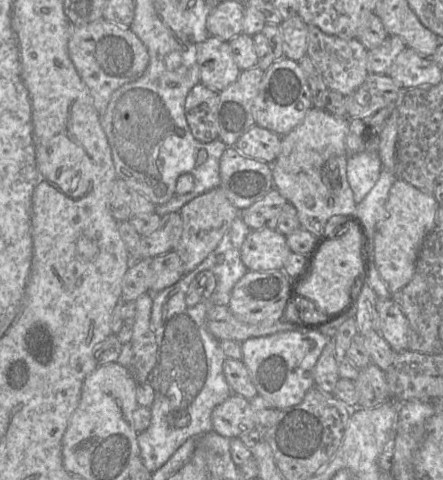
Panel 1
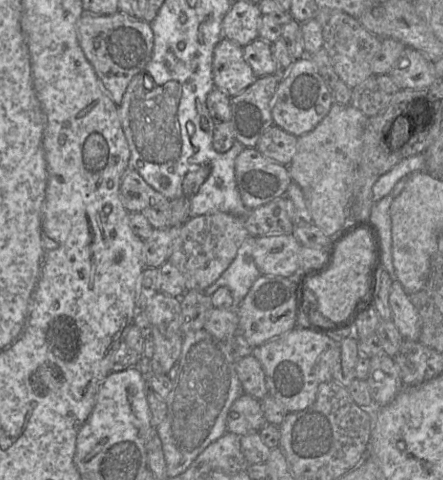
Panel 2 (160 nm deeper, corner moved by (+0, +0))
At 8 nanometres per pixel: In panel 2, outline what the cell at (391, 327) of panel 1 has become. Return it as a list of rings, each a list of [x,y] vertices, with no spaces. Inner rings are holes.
[[[392,280],[389,303],[392,321],[405,339],[417,341],[421,332],[421,320],[418,311],[410,301],[409,295],[398,280]]]

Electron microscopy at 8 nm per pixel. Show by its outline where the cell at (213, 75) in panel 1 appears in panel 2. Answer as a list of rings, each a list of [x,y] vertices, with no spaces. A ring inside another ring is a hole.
[[[221,38],[214,48],[212,73],[215,88],[229,97],[240,94],[257,79],[243,57],[243,48],[227,38]]]

